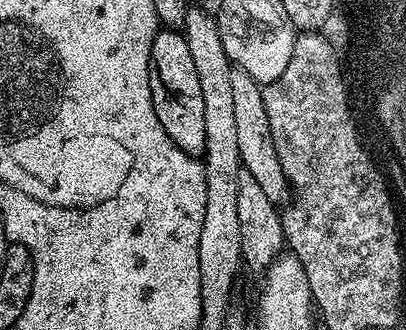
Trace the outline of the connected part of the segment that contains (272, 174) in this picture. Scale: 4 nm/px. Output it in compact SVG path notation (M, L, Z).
M233 69L230 81L234 96L240 163L247 174L258 180L258 188L262 188L262 192L271 202L287 203L290 198L290 187L286 180L286 172L282 172L282 164L278 160L278 148L274 148L274 136L270 136L270 120L266 117L266 100L261 83L237 69Z

